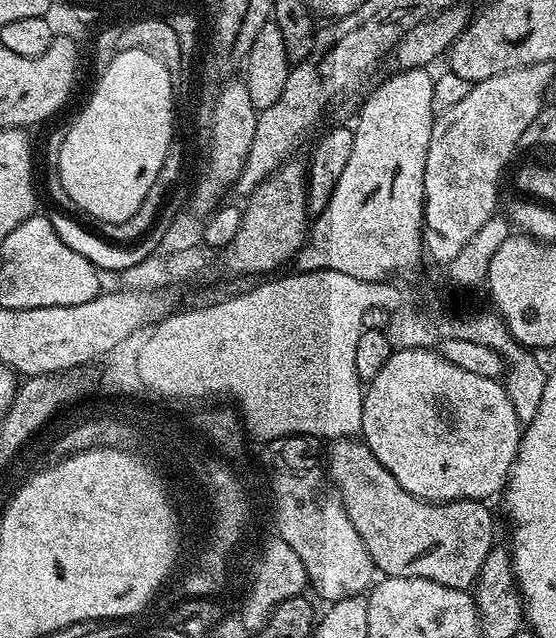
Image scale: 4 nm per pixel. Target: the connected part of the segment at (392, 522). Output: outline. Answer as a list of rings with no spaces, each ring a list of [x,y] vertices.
[[[341,437],[335,445],[336,450],[329,455],[328,461],[326,457],[326,469],[336,476],[338,500],[350,523],[354,523],[354,531],[362,535],[362,543],[366,543],[373,566],[386,577],[421,577],[446,587],[471,590],[480,580],[482,563],[486,563],[486,557],[494,548],[492,536],[496,533],[496,525],[487,509],[489,506],[483,501],[421,501],[410,495],[410,491],[406,491],[406,487],[402,487],[402,483],[374,459],[374,451],[370,451],[363,440]]]

